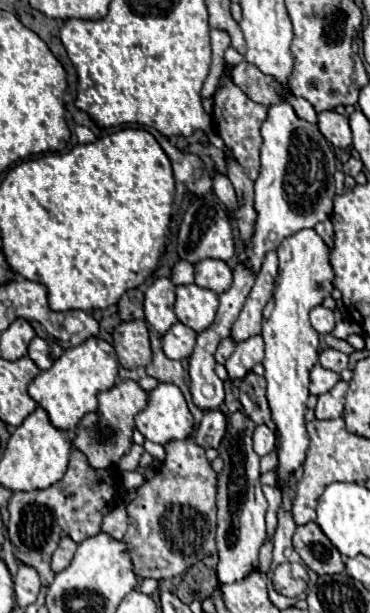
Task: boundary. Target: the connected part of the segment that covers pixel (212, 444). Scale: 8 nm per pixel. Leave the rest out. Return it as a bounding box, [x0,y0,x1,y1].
[194,410,226,448]

